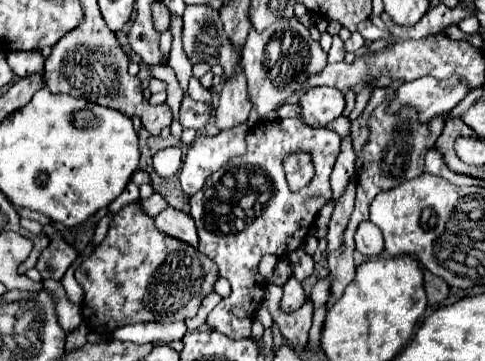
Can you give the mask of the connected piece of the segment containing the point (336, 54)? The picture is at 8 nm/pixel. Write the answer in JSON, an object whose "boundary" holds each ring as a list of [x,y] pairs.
{"boundary":[[[336,35],[336,37],[334,37],[334,43],[332,43],[330,51],[328,51],[328,63],[340,63],[340,61],[344,61],[344,55],[346,55],[344,43],[342,43],[342,39]]]}

